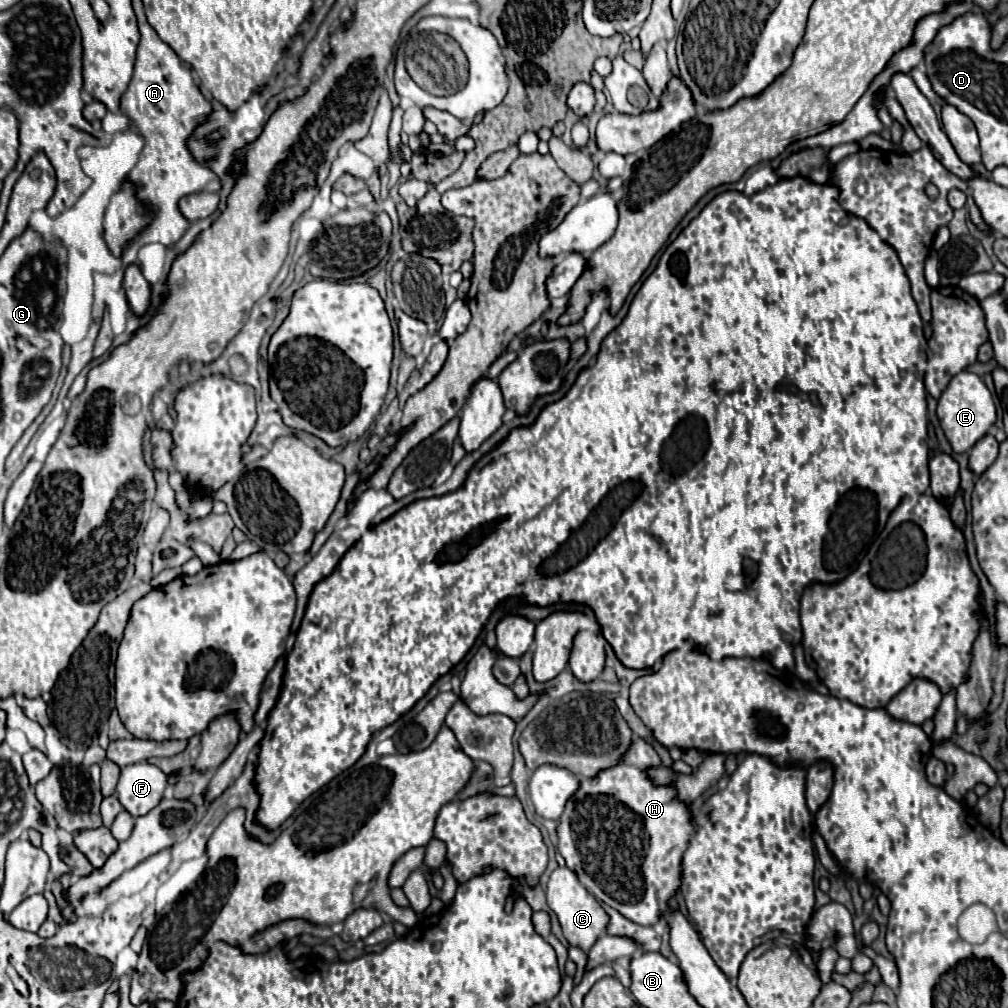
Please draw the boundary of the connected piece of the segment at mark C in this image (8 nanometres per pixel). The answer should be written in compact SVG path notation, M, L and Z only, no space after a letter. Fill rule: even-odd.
M557 868L549 882L547 882L547 906L557 914L563 936L567 938L567 942L571 946L579 946L585 952L591 950L591 946L595 944L597 936L605 930L609 916L605 914L605 910L599 906L599 902L595 900L593 894L589 894L581 882L577 880L577 874L569 868Z

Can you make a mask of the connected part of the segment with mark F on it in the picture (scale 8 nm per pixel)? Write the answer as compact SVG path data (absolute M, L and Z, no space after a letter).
M139 762L125 766L117 784L117 798L121 806L133 816L145 816L161 800L167 786L167 776L153 764Z

